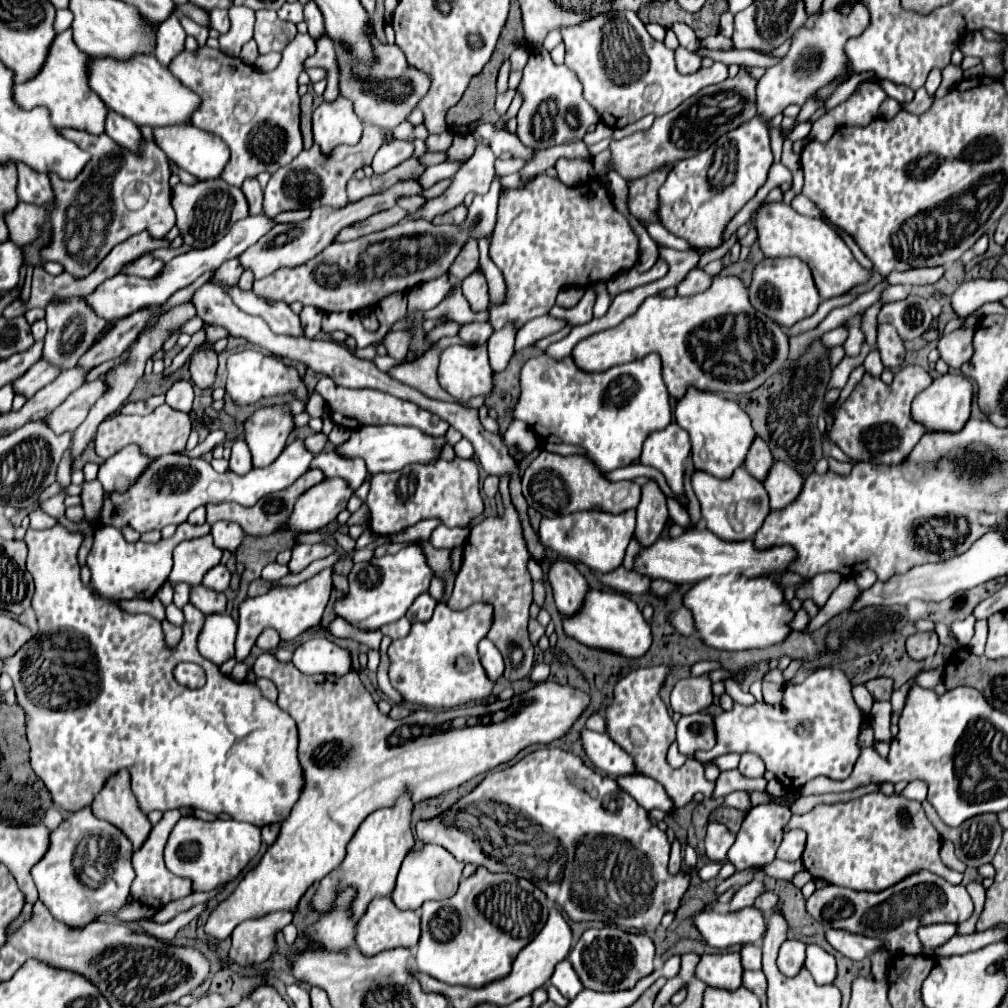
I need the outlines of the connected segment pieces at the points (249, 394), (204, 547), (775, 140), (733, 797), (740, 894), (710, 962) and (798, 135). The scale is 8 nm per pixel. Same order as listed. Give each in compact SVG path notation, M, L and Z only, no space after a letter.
M243 350L227 358L227 386L225 388L227 388L227 394L241 406L257 404L261 398L279 396L285 392L293 392L303 402L309 400L307 388L301 382L299 372L293 366L285 366L279 358L271 354L263 354L259 350Z
M211 536L185 540L173 550L173 572L168 581L171 584L184 582L190 586L201 584L207 570L221 562L221 550L215 548Z
M771 126L771 148L775 154L775 162L781 158L781 146L783 146L783 136L779 126Z
M731 792L729 796L725 796L723 806L739 808L739 810L743 810L743 812L749 812L749 810L751 810L751 804L749 804L749 796L747 796L747 792Z
M755 878L755 880L751 880L749 884L741 886L741 888L733 894L733 898L731 898L731 902L729 902L729 912L739 910L739 908L753 906L755 898L757 898L759 894L763 894L763 890L765 890L765 888L763 888L763 882L761 882L759 878Z
M721 952L721 954L701 954L699 964L695 968L695 976L703 980L707 986L737 990L741 986L743 966L737 952Z
M809 120L809 122L801 122L801 124L797 124L797 126L793 126L793 128L787 128L783 130L785 132L785 136L791 141L797 141L805 138L807 134L809 134L809 128L811 128L811 124L813 124L813 120Z

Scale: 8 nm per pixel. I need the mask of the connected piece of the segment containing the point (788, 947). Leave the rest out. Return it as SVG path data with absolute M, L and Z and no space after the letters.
M785 940L779 948L777 966L785 976L795 976L803 966L805 958L805 944L799 940Z

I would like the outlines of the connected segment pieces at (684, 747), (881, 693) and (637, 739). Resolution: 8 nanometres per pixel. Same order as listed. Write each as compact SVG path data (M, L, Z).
M699 712L691 716L681 716L677 722L677 744L679 752L693 758L695 750L709 750L715 746L715 730L709 714Z
M875 678L875 680L869 680L865 686L873 696L873 700L889 700L891 698L891 692L893 692L891 678Z
M653 666L653 668L637 668L631 670L615 684L615 698L607 708L607 734L633 756L635 766L641 774L655 778L667 794L673 798L675 808L683 808L693 800L695 792L701 792L705 798L713 796L715 782L705 780L703 766L697 760L687 760L681 768L671 768L665 760L667 748L675 742L675 722L671 720L667 706L659 698L659 690L665 682L669 666Z

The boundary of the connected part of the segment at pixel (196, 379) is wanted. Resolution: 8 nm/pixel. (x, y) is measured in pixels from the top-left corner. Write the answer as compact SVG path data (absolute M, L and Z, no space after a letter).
M203 350L193 352L191 356L191 380L201 390L207 390L215 384L215 372L217 372L217 352L215 350Z

